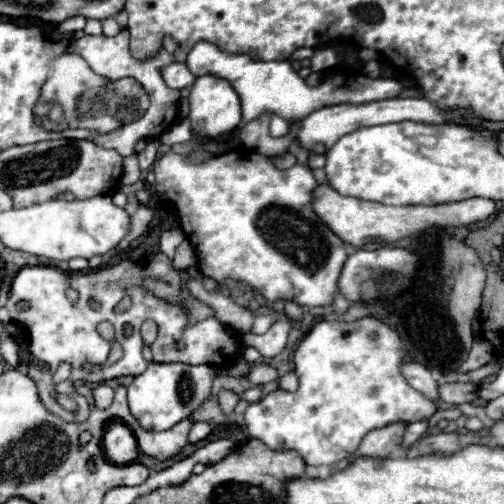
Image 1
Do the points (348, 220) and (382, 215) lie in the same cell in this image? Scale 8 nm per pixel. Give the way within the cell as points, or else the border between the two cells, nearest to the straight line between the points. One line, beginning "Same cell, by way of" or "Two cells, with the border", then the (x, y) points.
Same cell, by way of (365, 217)

